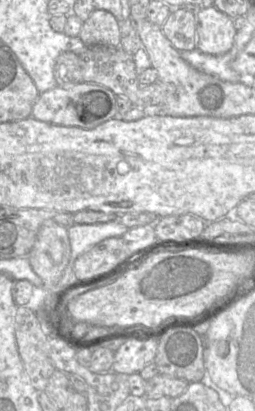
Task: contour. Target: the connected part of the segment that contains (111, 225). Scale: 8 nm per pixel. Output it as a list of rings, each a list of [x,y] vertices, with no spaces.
[[[118,220],[95,224],[73,224],[68,228],[71,244],[70,261],[108,238],[121,238],[129,228],[122,225]]]

